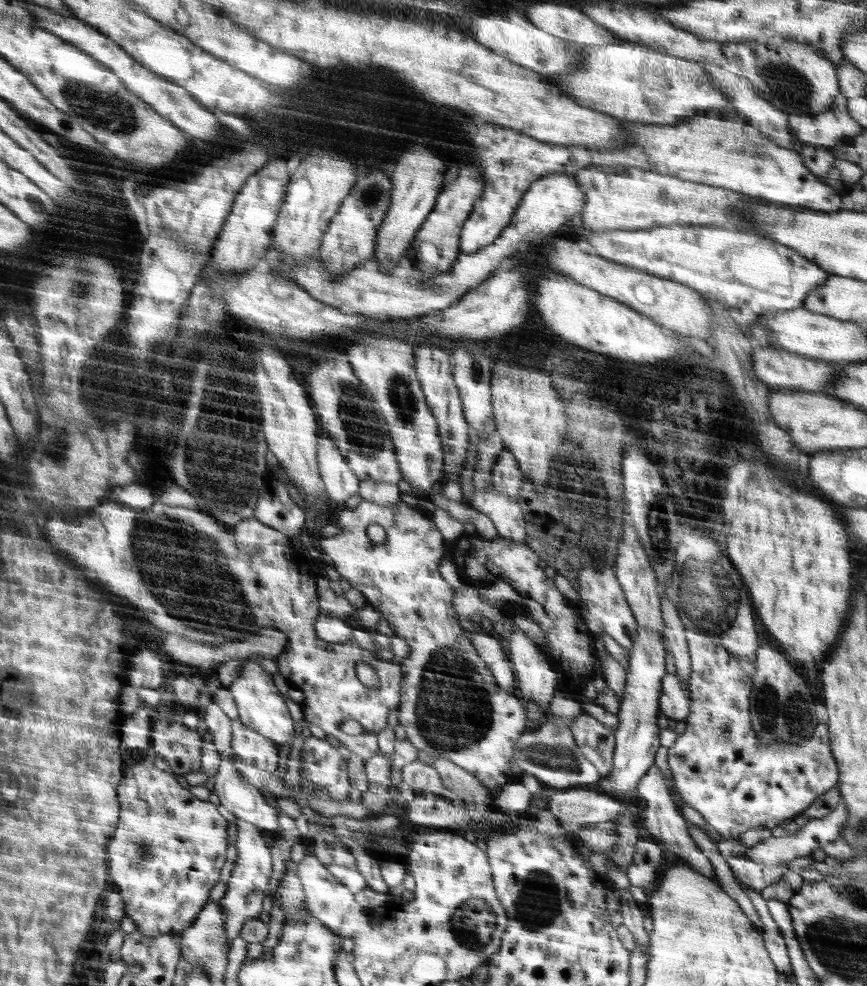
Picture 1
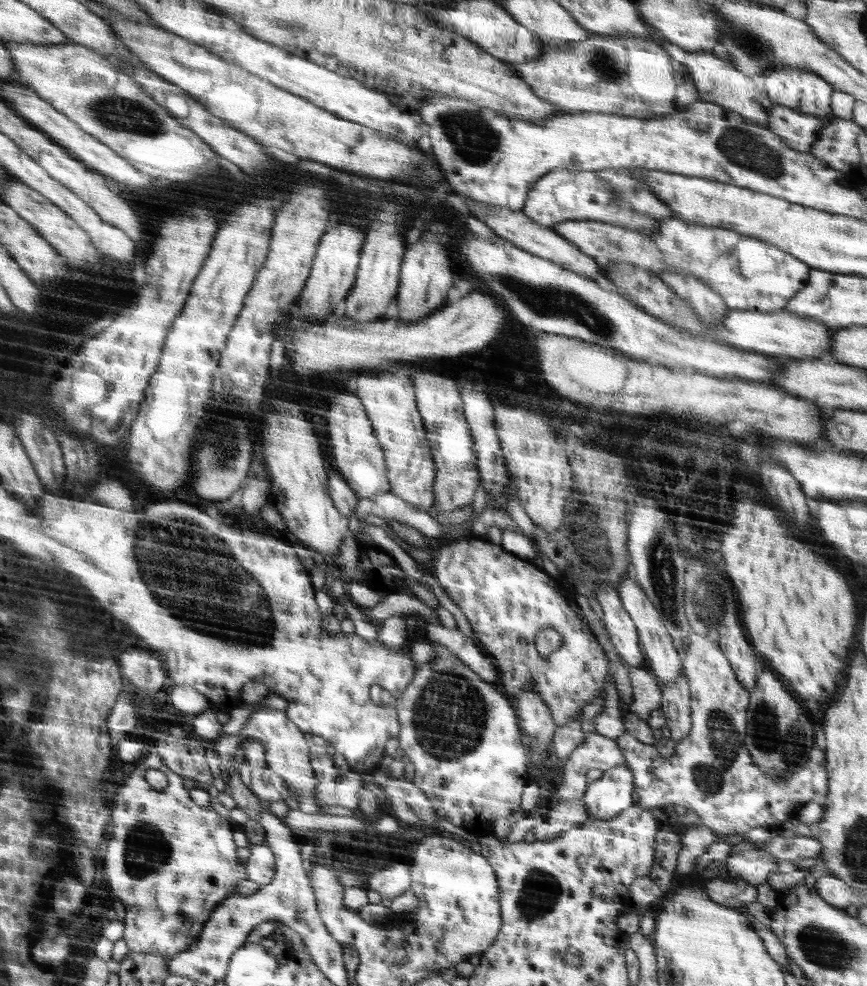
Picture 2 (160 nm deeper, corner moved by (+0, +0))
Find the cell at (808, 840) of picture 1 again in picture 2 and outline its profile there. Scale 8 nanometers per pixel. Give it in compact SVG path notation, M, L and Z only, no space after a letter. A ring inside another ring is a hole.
M761 850L733 852L724 862L731 879L742 879L754 885L766 882L769 874L778 869L778 859Z

